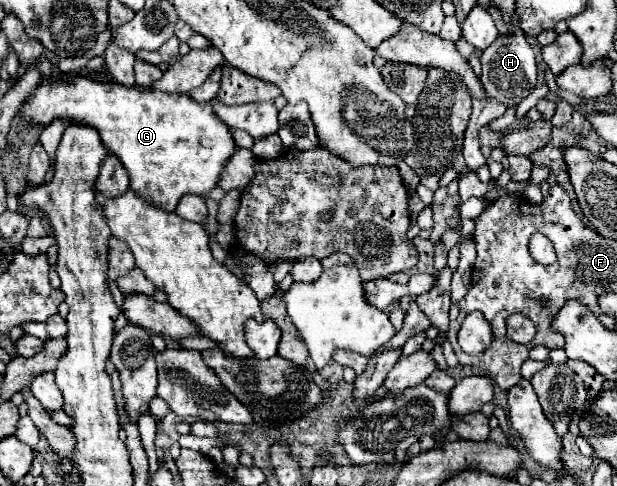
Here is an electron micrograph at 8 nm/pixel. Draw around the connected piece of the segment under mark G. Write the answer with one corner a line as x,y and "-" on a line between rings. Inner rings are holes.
78,76
70,82
44,80
26,100
22,112
28,122
44,126
48,126
56,118
70,118
78,124
94,126
100,132
100,138
106,144
106,148
112,154
116,154
124,164
124,168
128,170
130,188
136,190
136,194
140,194
144,200
166,212
174,212
178,202
186,194
204,196
212,188
216,188
226,162
238,148
232,138
232,130
214,114
210,102
196,102
188,94
166,94
160,90
148,90
138,86
126,88
110,80
100,82
84,76

